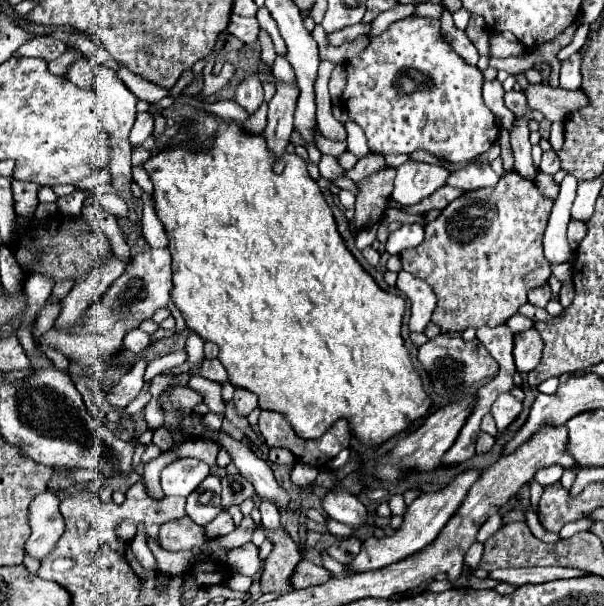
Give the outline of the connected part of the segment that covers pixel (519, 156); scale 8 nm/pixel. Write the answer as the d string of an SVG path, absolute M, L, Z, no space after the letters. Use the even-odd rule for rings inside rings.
M514 115L514 125L508 131L510 133L510 145L512 145L512 155L514 155L514 171L520 173L524 179L534 181L536 169L532 167L532 146L529 141L530 117L524 115Z

